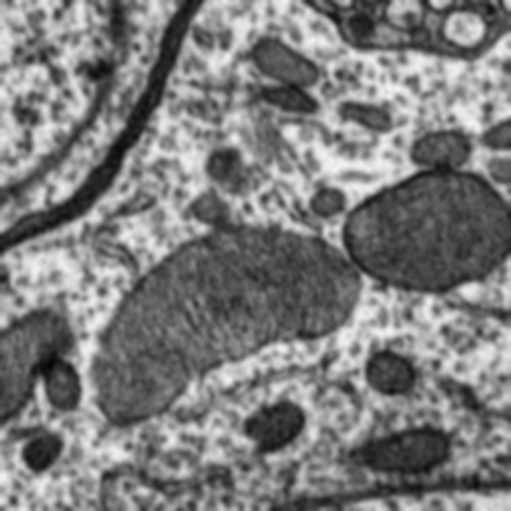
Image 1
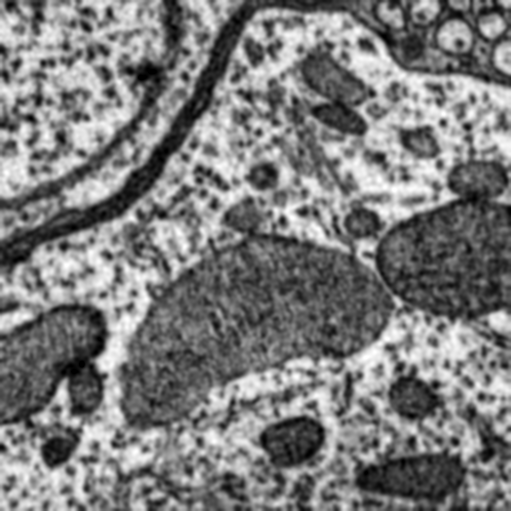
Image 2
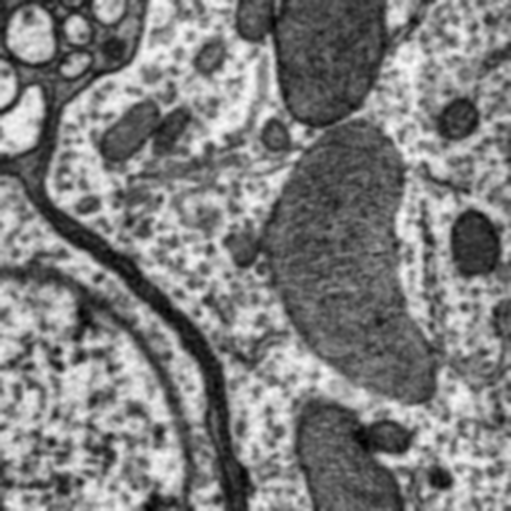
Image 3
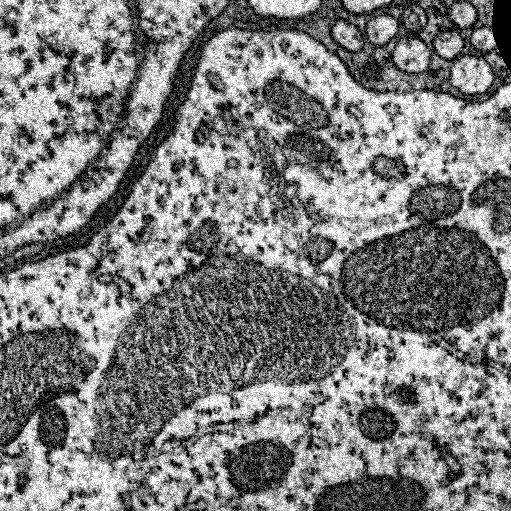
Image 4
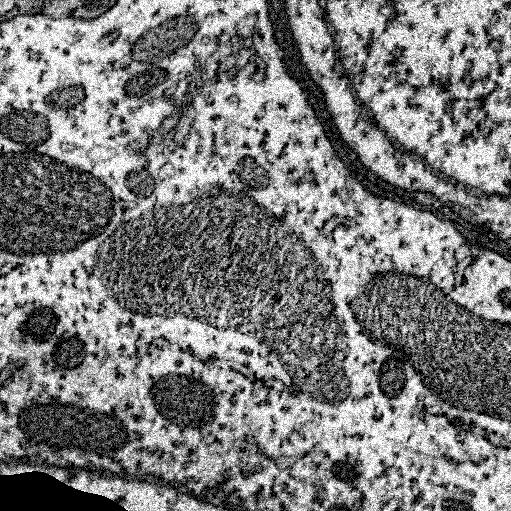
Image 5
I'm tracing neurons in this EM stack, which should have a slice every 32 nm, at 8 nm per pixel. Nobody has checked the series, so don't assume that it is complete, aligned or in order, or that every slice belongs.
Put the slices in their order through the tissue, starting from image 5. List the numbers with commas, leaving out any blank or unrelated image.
5, 4, 3, 2, 1

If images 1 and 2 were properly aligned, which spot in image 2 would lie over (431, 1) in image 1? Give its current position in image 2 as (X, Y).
(483, 30)

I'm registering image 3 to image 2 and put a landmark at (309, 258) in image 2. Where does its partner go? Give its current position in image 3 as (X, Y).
(299, 191)

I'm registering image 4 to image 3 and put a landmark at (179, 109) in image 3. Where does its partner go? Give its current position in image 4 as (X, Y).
(326, 148)

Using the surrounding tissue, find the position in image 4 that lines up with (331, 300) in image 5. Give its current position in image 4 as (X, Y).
(117, 357)

